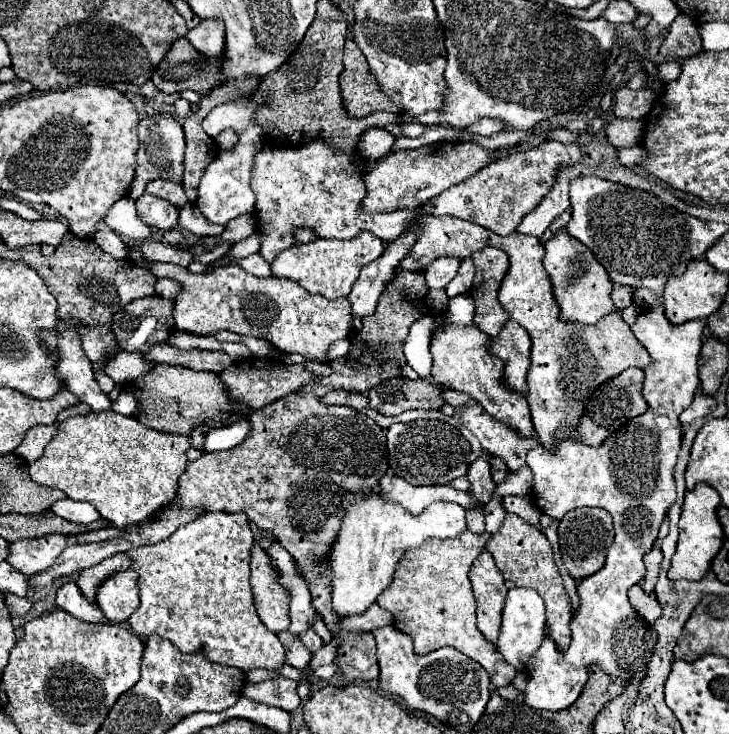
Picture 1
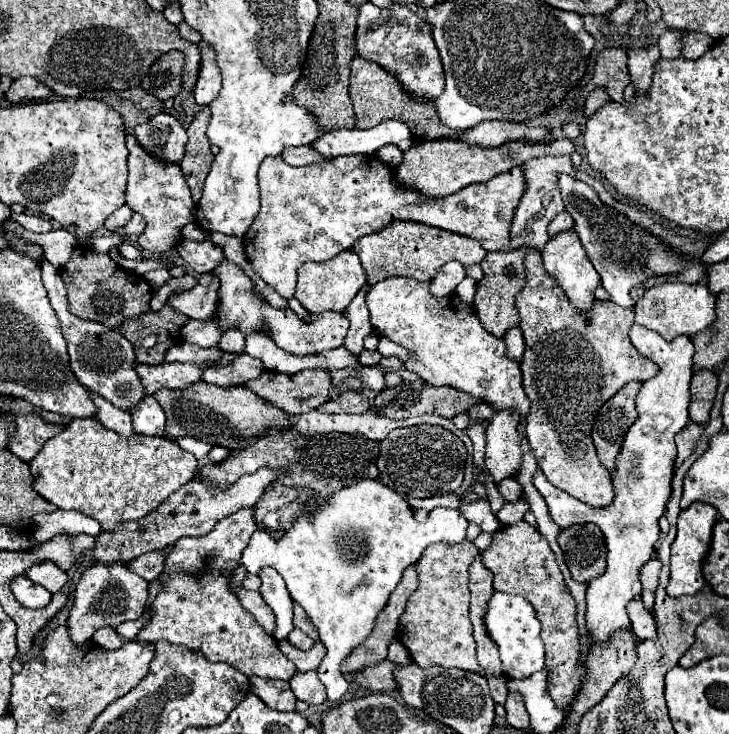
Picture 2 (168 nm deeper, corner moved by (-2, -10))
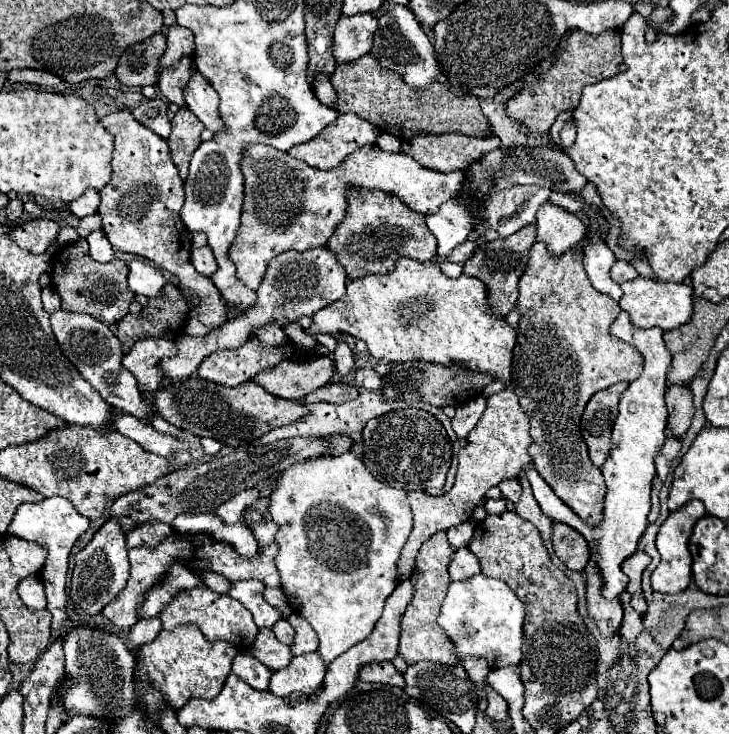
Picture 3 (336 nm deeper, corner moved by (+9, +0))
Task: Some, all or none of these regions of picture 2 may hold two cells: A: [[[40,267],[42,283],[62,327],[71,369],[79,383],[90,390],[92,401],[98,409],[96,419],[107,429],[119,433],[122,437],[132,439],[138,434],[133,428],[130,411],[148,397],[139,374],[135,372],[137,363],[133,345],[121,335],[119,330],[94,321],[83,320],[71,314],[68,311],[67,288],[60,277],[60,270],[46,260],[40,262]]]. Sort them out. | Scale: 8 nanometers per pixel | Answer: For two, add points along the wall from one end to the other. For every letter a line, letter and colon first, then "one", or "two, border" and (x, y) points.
A: two, border (91, 392), (96, 392), (117, 408), (129, 412)

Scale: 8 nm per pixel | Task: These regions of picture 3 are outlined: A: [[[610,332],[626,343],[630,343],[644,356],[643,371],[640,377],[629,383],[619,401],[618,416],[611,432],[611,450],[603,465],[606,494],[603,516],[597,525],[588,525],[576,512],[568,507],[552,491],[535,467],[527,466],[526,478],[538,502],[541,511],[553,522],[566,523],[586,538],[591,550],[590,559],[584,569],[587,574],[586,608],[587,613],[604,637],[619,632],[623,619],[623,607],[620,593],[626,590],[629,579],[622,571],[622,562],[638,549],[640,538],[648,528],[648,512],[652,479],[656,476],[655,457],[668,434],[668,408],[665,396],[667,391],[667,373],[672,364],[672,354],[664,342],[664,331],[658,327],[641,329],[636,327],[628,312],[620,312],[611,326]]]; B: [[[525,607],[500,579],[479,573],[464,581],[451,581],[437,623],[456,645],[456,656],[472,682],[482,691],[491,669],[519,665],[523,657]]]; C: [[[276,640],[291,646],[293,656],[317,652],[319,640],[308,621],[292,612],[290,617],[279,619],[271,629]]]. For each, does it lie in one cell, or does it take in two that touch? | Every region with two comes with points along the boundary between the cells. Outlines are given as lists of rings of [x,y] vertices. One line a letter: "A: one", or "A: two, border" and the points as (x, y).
A: two, border (591, 550), (594, 551), (594, 562), (601, 580), (600, 593), (608, 599), (618, 598)
B: two, border (460, 661), (469, 655), (481, 656), (491, 668)
C: two, border (287, 618), (294, 631), (291, 645)

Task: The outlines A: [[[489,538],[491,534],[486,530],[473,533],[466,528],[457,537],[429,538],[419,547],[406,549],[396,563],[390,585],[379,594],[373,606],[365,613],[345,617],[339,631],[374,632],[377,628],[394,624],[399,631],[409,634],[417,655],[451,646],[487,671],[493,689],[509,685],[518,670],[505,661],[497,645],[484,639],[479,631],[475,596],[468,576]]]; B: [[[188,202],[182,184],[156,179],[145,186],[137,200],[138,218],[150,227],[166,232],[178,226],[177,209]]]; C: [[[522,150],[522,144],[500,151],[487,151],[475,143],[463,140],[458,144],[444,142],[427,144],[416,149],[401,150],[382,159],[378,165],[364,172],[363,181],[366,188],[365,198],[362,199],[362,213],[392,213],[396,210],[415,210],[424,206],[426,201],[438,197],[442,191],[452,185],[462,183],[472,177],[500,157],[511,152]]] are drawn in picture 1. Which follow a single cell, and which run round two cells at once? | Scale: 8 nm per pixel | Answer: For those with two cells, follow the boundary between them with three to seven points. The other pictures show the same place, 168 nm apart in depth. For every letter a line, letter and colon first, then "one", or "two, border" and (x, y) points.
A: two, border (376, 601), (392, 615), (393, 623)
B: two, border (144, 192), (164, 198), (176, 209)
C: one

